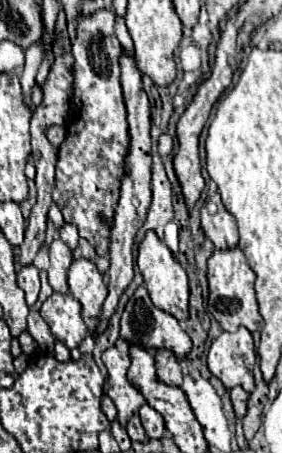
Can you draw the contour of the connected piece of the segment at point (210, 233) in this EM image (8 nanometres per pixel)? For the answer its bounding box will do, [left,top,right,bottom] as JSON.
[202,193,238,251]

